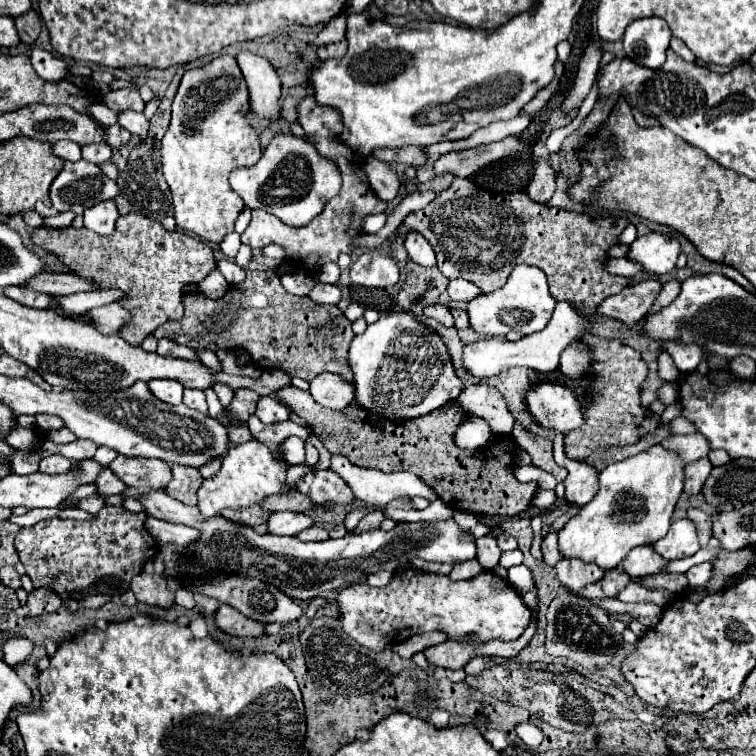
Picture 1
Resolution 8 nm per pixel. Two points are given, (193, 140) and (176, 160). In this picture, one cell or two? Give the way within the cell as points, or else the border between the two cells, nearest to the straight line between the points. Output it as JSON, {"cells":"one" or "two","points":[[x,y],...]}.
{"cells":"one","points":[[185,157],[176,159]]}

